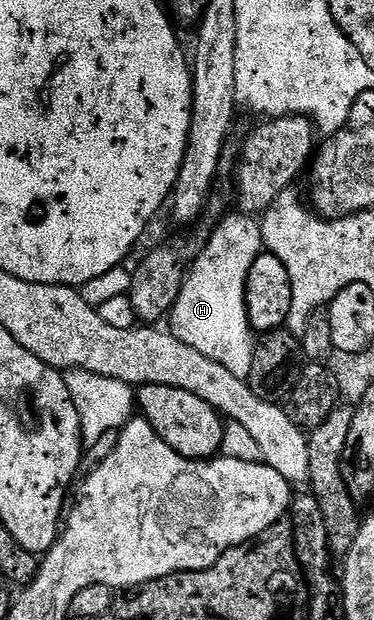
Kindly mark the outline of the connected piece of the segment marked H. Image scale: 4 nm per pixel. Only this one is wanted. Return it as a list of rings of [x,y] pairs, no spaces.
[[[246,213],[229,214],[222,216],[224,219],[220,221],[219,228],[215,227],[212,230],[204,251],[190,265],[180,295],[170,310],[169,330],[172,335],[185,341],[185,345],[197,349],[197,353],[205,353],[209,361],[217,361],[217,365],[225,365],[225,369],[229,369],[233,377],[250,380],[257,339],[247,316],[247,278],[253,261],[257,261],[257,257],[265,251],[263,229],[258,218]]]

